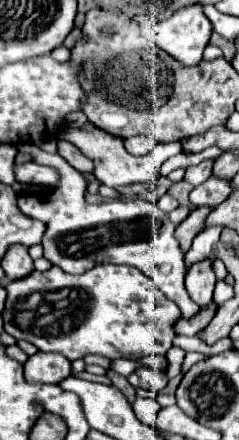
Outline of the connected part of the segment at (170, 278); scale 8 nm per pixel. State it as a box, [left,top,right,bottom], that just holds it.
[18,166,200,316]

